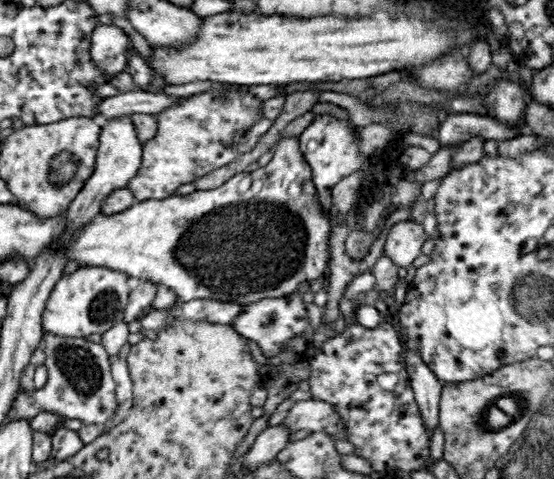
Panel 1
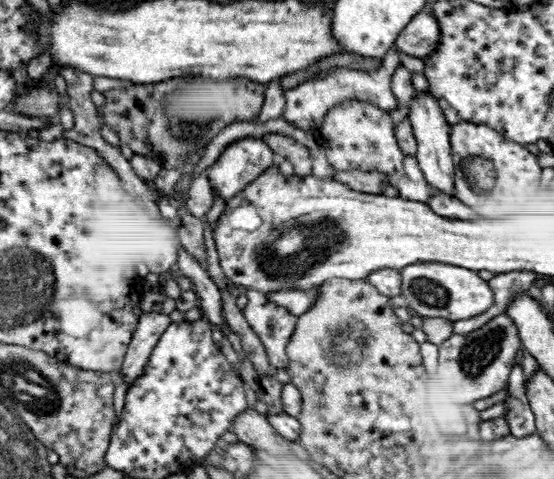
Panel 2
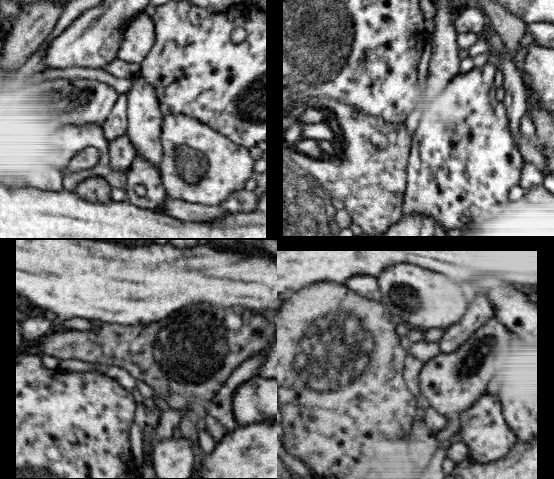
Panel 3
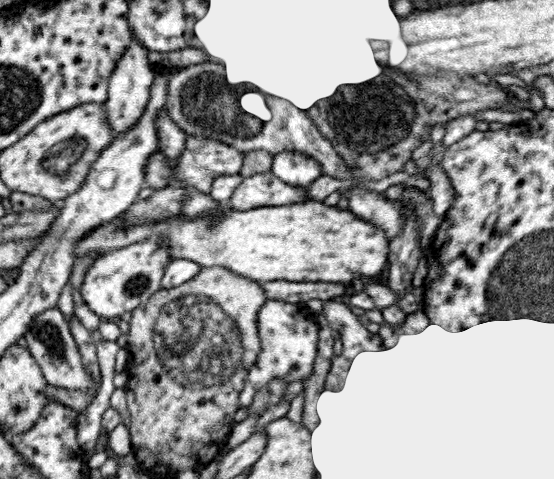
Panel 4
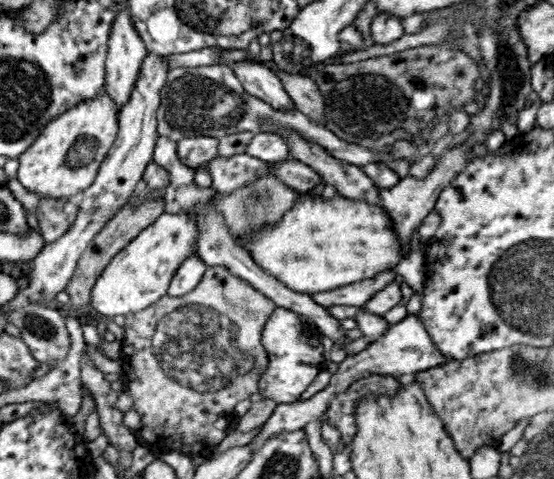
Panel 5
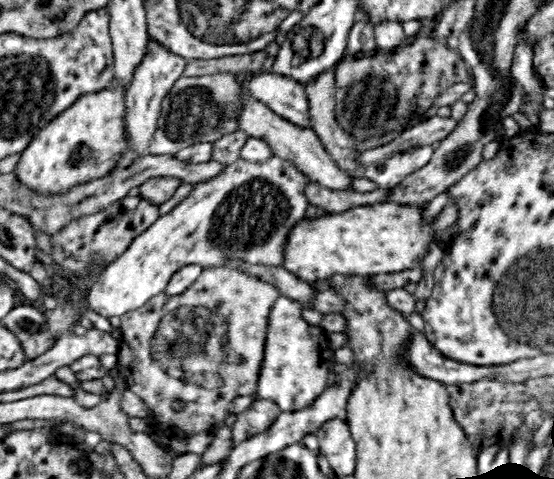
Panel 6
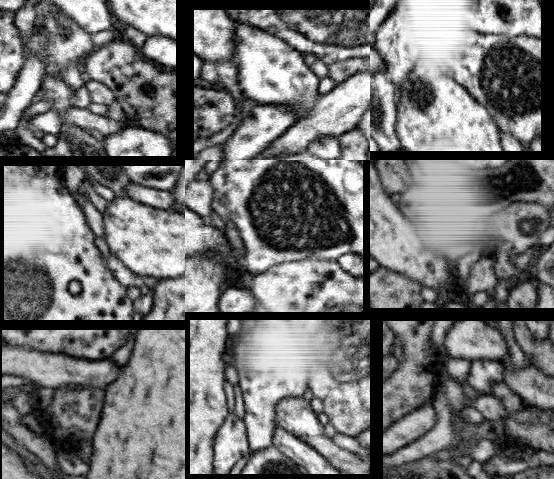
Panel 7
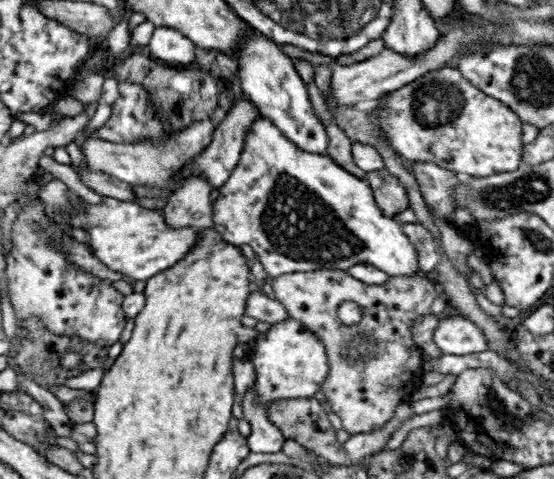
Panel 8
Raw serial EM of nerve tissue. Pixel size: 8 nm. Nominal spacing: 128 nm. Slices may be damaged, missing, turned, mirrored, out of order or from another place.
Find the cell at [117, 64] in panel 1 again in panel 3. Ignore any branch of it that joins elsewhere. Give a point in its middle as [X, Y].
[139, 35]

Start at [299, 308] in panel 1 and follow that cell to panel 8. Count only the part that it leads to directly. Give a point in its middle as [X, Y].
[289, 362]

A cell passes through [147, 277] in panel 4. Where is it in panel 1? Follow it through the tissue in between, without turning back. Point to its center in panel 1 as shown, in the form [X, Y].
[93, 301]

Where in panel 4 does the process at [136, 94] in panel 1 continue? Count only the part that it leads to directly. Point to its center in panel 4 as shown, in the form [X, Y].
[214, 101]

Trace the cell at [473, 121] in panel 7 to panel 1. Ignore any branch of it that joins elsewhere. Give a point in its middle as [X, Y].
[44, 164]

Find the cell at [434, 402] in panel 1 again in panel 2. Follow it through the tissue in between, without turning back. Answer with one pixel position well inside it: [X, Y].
[150, 325]

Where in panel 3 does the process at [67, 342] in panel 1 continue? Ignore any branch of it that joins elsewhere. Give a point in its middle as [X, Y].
[451, 382]

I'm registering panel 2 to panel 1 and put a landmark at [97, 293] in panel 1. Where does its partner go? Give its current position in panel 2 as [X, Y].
[443, 285]

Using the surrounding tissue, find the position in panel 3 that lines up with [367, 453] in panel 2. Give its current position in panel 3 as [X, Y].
[337, 456]

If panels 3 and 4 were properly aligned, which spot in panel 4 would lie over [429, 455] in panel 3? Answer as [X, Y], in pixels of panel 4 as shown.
[112, 455]

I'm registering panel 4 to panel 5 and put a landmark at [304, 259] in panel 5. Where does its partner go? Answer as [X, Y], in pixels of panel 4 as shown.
[309, 259]

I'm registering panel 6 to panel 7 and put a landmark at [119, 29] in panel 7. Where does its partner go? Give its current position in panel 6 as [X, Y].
[428, 27]

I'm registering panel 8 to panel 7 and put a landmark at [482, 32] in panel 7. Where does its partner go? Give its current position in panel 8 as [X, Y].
[509, 43]

